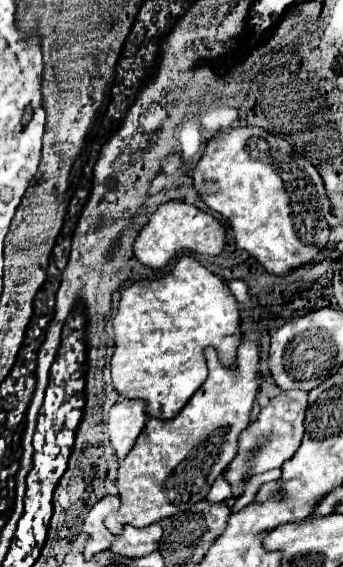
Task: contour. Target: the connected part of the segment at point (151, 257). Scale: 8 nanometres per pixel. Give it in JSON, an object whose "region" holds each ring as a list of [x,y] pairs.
{"region":[[[174,200],[174,202],[166,202],[158,206],[158,210],[152,214],[150,222],[142,228],[142,232],[138,234],[134,242],[134,254],[148,268],[162,268],[180,250],[218,256],[224,250],[224,246],[226,246],[224,224],[220,224],[218,220],[214,220],[210,214],[202,212],[196,206]]]}

